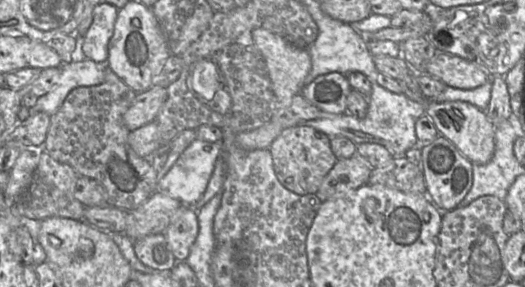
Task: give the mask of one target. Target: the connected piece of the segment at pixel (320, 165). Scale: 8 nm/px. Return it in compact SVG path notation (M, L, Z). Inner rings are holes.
M295 125L284 129L268 148L278 181L298 195L315 194L338 160L330 147L330 137L312 127Z

